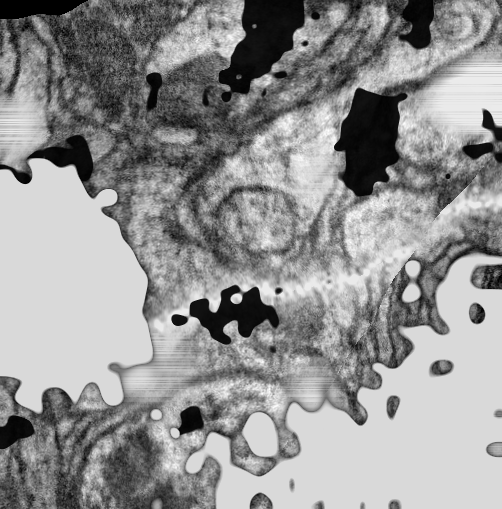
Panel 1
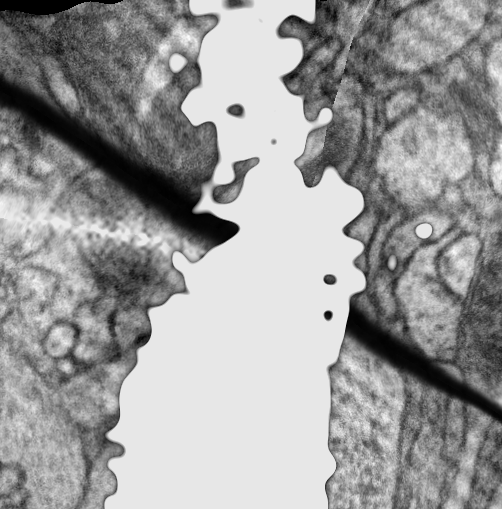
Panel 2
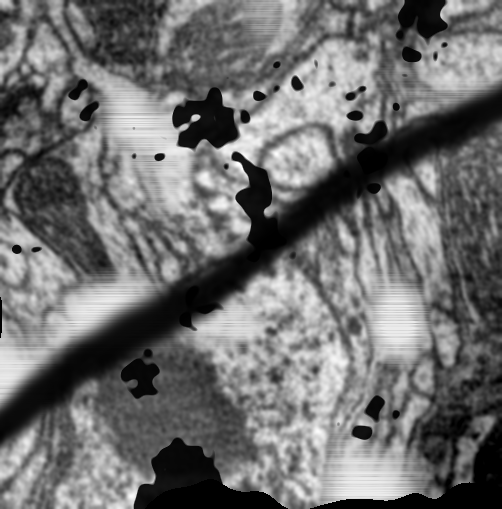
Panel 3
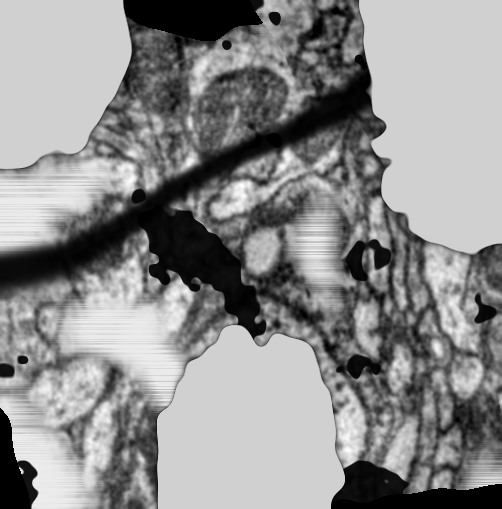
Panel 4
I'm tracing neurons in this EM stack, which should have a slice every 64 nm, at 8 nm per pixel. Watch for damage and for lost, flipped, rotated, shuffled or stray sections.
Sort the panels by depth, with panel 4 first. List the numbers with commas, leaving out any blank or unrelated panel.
4, 2, 3, 1

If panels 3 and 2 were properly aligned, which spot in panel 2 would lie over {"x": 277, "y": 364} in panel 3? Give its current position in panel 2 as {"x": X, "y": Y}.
{"x": 340, "y": 398}

